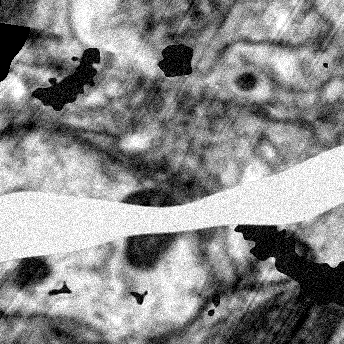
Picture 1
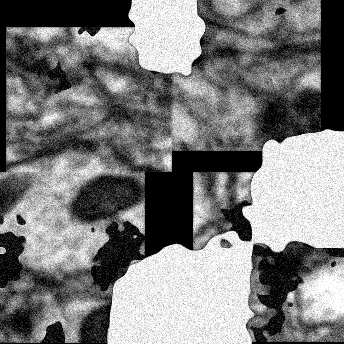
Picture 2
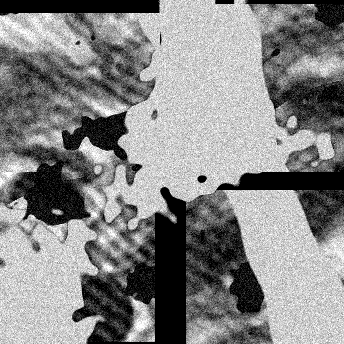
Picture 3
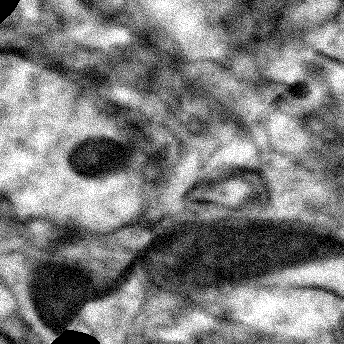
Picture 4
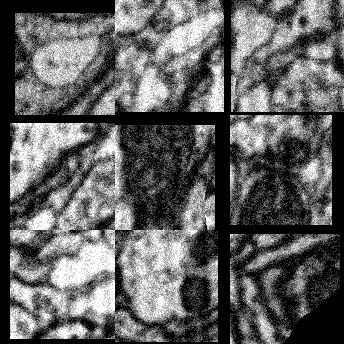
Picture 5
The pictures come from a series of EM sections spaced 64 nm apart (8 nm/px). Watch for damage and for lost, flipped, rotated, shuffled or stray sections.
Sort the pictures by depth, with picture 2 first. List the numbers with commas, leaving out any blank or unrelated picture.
2, 3, 4, 1, 5

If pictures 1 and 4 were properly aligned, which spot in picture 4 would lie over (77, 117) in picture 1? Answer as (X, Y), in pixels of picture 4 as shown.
(73, 57)

